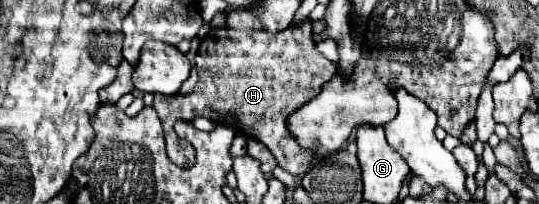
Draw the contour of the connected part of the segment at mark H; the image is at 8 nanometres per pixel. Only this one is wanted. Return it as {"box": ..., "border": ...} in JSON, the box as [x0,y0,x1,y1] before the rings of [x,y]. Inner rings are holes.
{"box":[152,20,336,176],"border":[[[306,20],[302,26],[290,26],[276,34],[256,30],[238,42],[232,38],[204,38],[194,62],[198,70],[196,88],[188,94],[154,96],[152,104],[164,126],[167,155],[176,166],[192,167],[195,164],[195,150],[189,142],[177,136],[174,122],[180,118],[198,116],[228,124],[242,136],[264,142],[274,154],[278,166],[292,176],[302,176],[316,164],[316,154],[300,146],[286,128],[286,118],[320,94],[322,84],[332,80],[336,74],[334,62],[326,60],[314,46],[310,20]]]}

